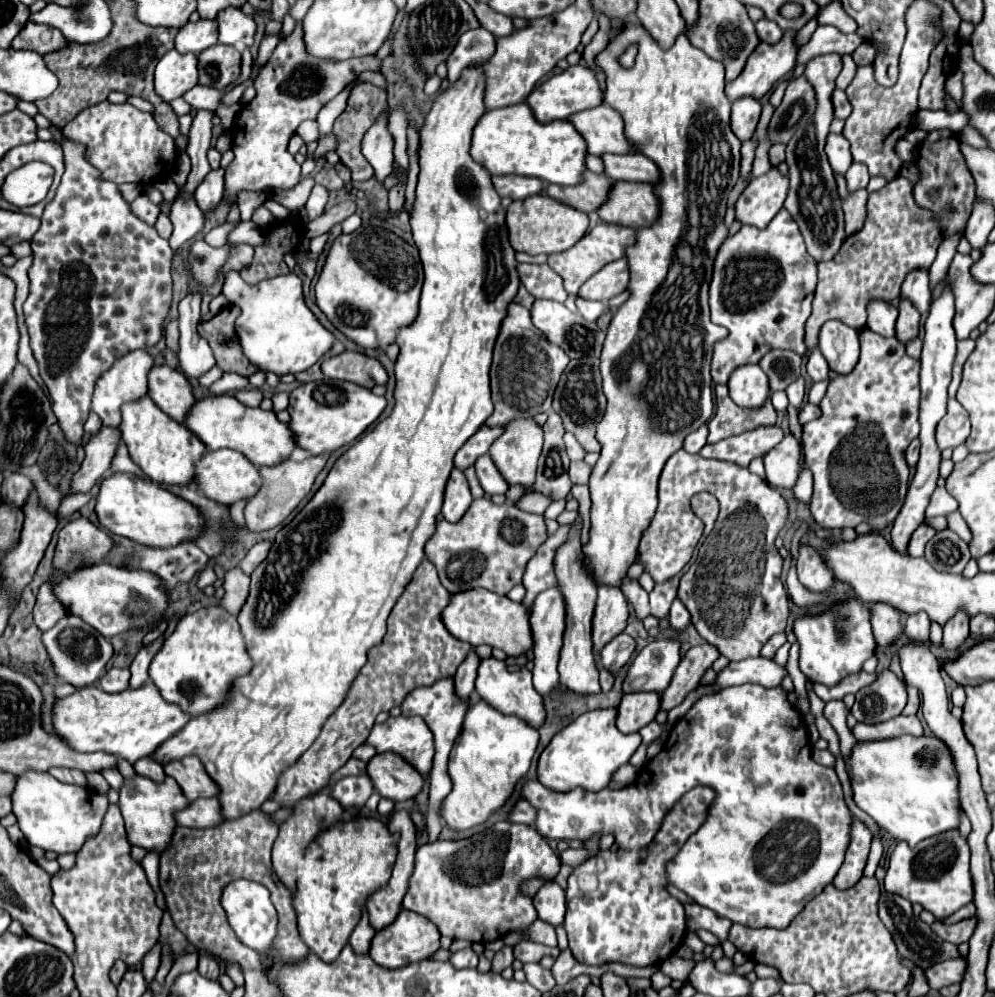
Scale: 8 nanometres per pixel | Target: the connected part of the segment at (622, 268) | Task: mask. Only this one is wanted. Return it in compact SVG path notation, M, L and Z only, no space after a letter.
M627 258L609 262L607 266L603 266L597 274L593 274L579 290L579 296L587 298L587 300L609 300L617 294L621 294L623 290L627 290L629 286L629 266L627 266Z

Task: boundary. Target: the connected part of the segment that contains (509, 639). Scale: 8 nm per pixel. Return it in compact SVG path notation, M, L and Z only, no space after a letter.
M483 588L451 594L441 618L449 634L463 642L471 642L473 646L489 644L491 648L501 648L509 656L521 656L533 644L527 608L523 604L511 602L507 596L499 596Z

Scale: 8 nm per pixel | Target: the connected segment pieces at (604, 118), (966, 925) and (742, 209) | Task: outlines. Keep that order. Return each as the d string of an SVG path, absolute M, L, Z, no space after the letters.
M607 104L591 108L569 118L573 126L587 138L589 154L631 154L637 148L623 132L623 118Z
M967 918L967 920L961 920L957 924L951 924L951 926L945 926L941 922L933 922L933 930L939 938L951 942L951 944L961 944L961 942L967 942L975 930L975 918Z
M771 168L743 190L735 204L735 220L755 228L765 228L783 208L787 188L789 180L781 176L777 168Z

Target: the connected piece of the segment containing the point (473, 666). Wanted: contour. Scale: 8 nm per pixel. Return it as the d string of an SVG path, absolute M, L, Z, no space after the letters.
M471 654L471 658L467 658L467 662L463 662L463 666L459 666L453 682L455 682L455 692L459 698L469 700L473 696L473 682L477 676L477 666L479 666L479 658L475 654Z

